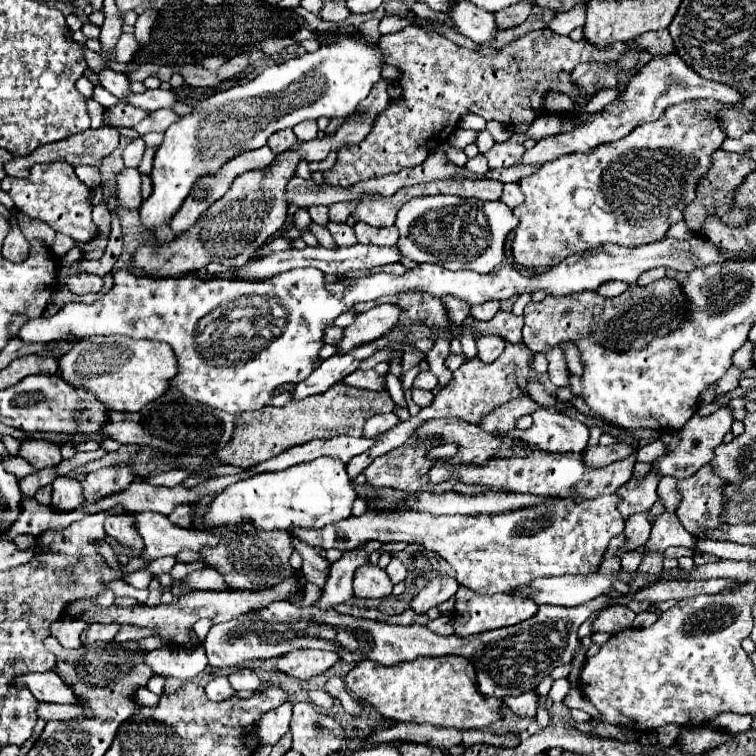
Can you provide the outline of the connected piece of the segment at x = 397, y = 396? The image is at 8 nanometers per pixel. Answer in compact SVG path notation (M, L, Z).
M387 371L387 375L385 375L385 383L387 383L387 391L389 391L389 395L393 397L393 401L395 401L397 405L401 405L401 407L407 407L407 403L405 403L405 399L403 399L401 381L399 381L391 371Z

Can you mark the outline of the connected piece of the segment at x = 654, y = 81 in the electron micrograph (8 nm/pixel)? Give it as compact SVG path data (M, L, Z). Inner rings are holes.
M677 53L653 57L637 75L631 77L631 81L629 81L627 89L621 93L621 97L617 97L613 103L609 103L603 111L587 115L585 121L581 121L581 125L577 125L577 129L537 141L535 147L525 151L521 163L525 163L525 165L547 163L547 161L553 161L553 159L557 159L561 155L581 153L581 151L589 151L589 149L593 149L593 147L597 147L601 143L617 141L617 139L625 137L627 133L631 133L637 125L643 125L643 123L649 123L649 121L655 121L657 117L661 117L663 111L669 105L697 99L715 99L715 101L720 101L724 104L733 104L741 101L737 91L733 93L733 89L729 89L727 85L707 81L699 73L689 69L689 65L685 65L685 61Z

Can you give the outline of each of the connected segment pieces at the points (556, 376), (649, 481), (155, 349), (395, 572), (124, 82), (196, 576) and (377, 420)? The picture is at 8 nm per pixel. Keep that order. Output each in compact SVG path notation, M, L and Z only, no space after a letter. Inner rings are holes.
M547 349L543 351L543 355L547 357L549 361L549 379L553 385L557 387L567 387L569 381L569 371L567 371L567 365L565 365L565 357L563 357L563 351L561 349Z
M649 469L645 477L637 479L633 475L629 483L617 489L617 495L621 497L619 513L623 515L623 519L627 519L633 513L649 513L649 509L657 501L657 483L657 469Z
M87 337L77 341L71 351L59 359L59 371L65 383L93 393L109 411L139 411L153 399L161 397L169 387L169 379L177 373L177 361L169 345L147 339ZM93 339L103 339L101 343Z
M391 557L391 563L387 565L387 575L391 577L391 581L393 583L399 583L399 581L403 581L405 579L405 573L407 573L407 569L405 569L405 565L397 559L397 557Z
M109 67L99 71L99 83L101 83L109 93L113 93L113 95L119 97L119 99L123 99L127 93L131 93L131 89L129 89L129 79L127 79L123 73L117 73L117 71L109 69Z
M201 569L201 571L193 571L191 575L185 577L187 585L181 587L173 587L175 597L193 591L193 589L217 589L217 591L229 591L229 585L225 585L225 579L221 573L217 573L215 569Z
M395 411L391 413L379 413L375 417L371 417L367 423L365 423L365 429L363 429L363 435L365 437L375 437L375 435L381 435L389 429L393 429L395 425L399 425L399 417Z

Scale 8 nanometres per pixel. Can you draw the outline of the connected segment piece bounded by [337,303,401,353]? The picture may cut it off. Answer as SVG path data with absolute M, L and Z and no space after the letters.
M383 303L365 313L359 313L355 323L345 327L345 337L337 345L337 351L347 353L357 345L379 339L389 329L393 329L393 325L397 325L399 315L401 315L401 307L393 303Z

